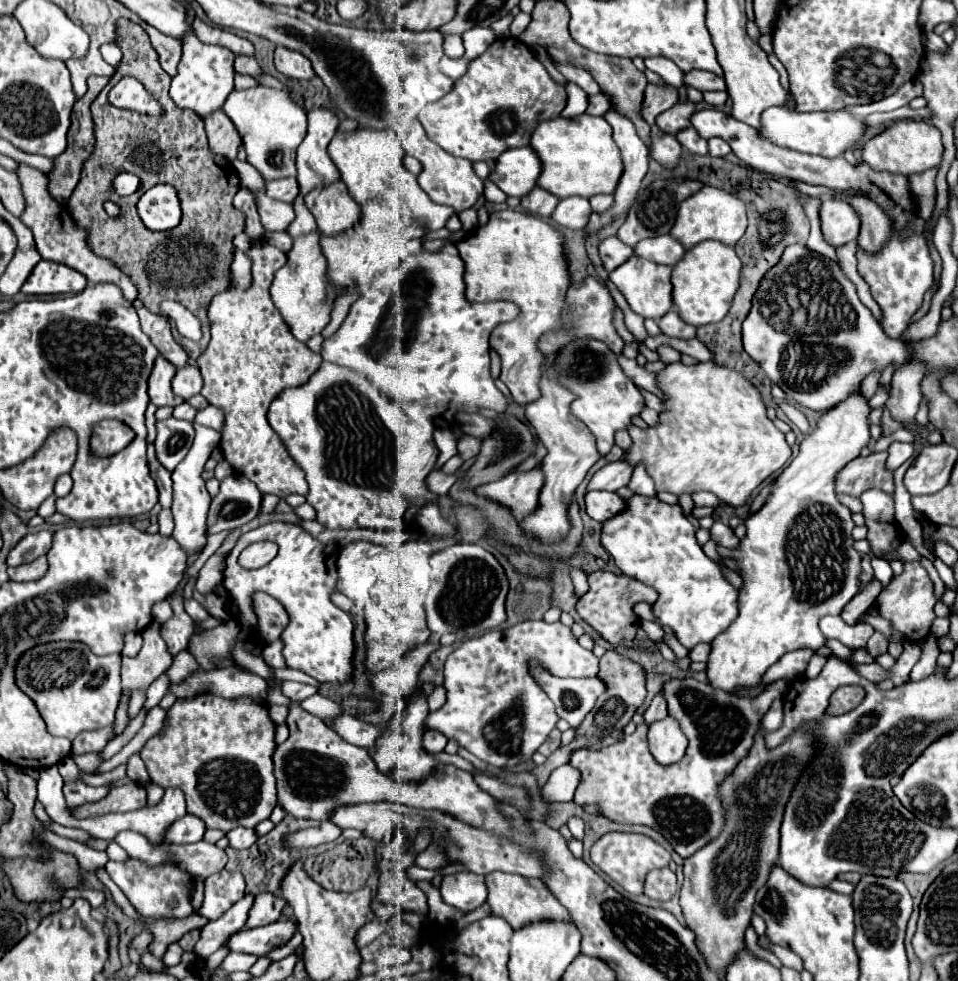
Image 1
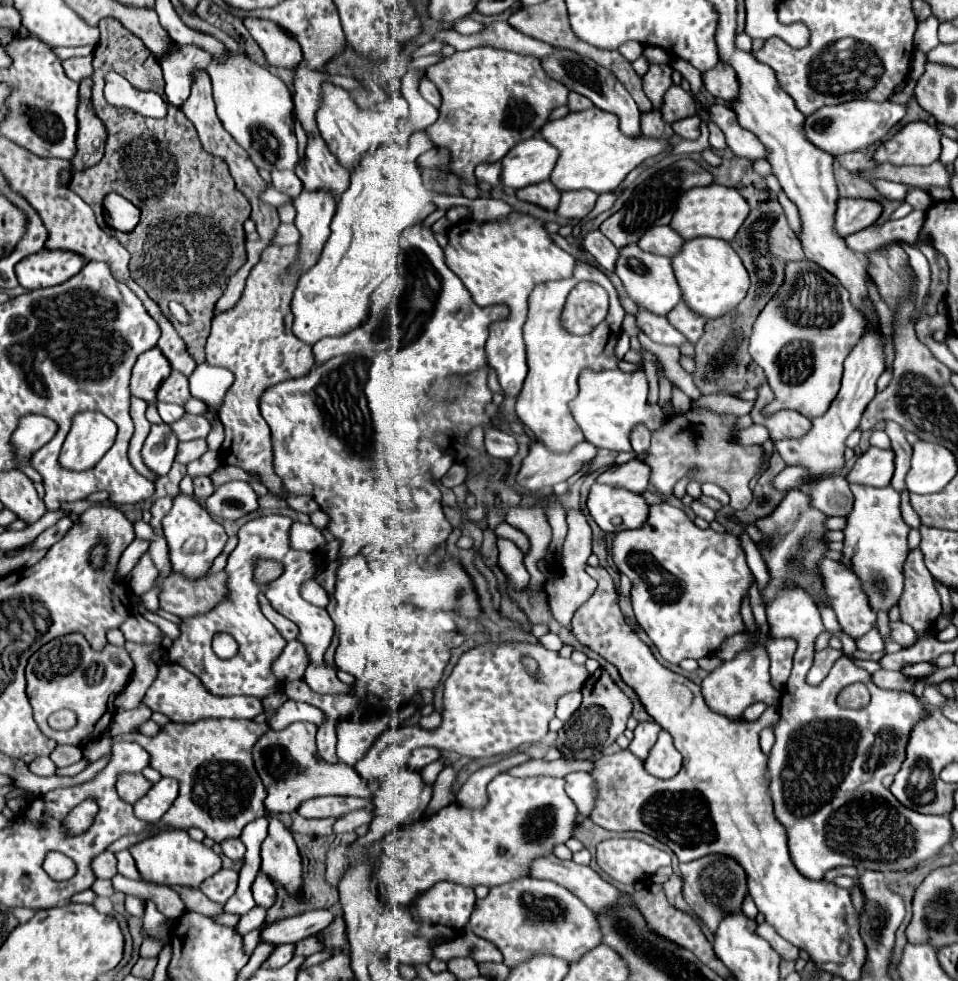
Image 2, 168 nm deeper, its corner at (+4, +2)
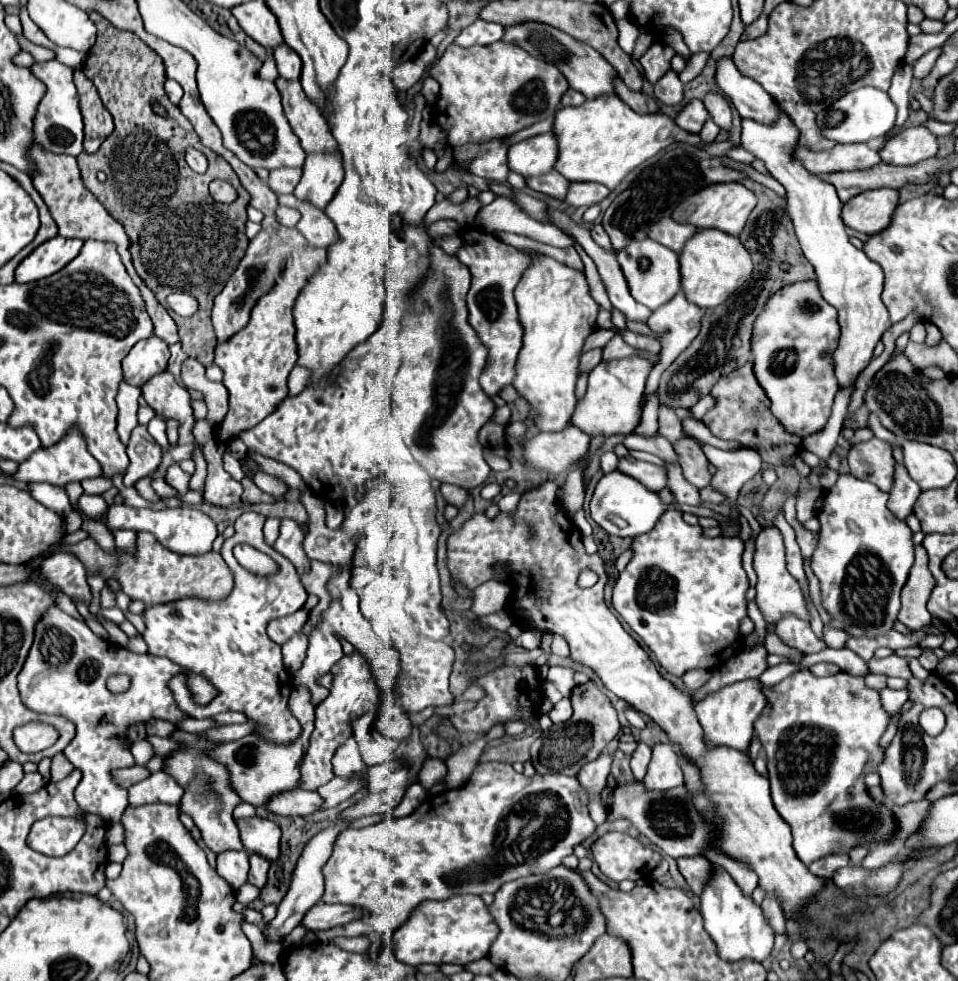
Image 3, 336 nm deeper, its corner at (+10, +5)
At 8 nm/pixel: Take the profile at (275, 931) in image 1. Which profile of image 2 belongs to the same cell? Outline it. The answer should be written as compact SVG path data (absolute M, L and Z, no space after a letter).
M313 909L283 921L275 921L267 925L261 933L261 941L267 941L271 945L283 945L283 943L297 943L305 937L317 935L323 929L327 929L337 917L331 909Z

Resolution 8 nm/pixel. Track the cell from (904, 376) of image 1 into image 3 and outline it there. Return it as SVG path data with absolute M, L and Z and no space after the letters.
M897 462L893 488L889 492L889 510L901 520L905 520L913 512L913 504L917 496L919 496L919 486L911 480L907 468Z

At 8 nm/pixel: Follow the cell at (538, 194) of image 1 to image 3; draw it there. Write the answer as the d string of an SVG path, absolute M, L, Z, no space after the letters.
M551 170L549 174L543 174L543 176L537 176L537 178L527 178L527 186L535 192L541 192L541 194L547 194L551 198L563 200L563 194L567 192L569 182L559 172Z

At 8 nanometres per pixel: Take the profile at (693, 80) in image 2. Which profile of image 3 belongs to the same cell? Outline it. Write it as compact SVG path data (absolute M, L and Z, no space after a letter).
M691 100L677 116L675 116L675 124L691 134L699 134L705 120L707 120L707 110L703 106L703 100Z

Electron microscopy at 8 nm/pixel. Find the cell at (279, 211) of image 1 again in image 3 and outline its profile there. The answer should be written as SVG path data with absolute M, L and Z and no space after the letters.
M279 206L277 212L275 212L275 218L283 224L283 226L295 226L301 218L299 210L297 208L285 208L285 206Z

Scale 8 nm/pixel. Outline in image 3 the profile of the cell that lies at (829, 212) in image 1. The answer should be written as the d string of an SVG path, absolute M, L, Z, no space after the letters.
M889 188L861 192L843 204L843 224L857 232L877 234L879 230L883 230L883 226L887 226L891 210L895 210L895 206L899 204L897 198L897 190Z

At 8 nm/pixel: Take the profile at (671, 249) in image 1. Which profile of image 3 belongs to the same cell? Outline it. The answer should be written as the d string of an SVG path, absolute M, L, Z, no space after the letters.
M661 218L657 222L653 222L647 230L647 236L655 242L661 242L663 246L671 248L673 252L681 252L683 244L695 234L695 228L693 226L687 226L687 224L677 224L675 220L671 218Z

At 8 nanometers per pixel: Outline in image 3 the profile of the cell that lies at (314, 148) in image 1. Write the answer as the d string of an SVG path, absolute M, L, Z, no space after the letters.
M287 44L279 46L279 50L273 52L275 62L277 62L277 70L279 76L285 80L299 80L301 78L301 58L299 54L295 54L295 50L291 50Z

